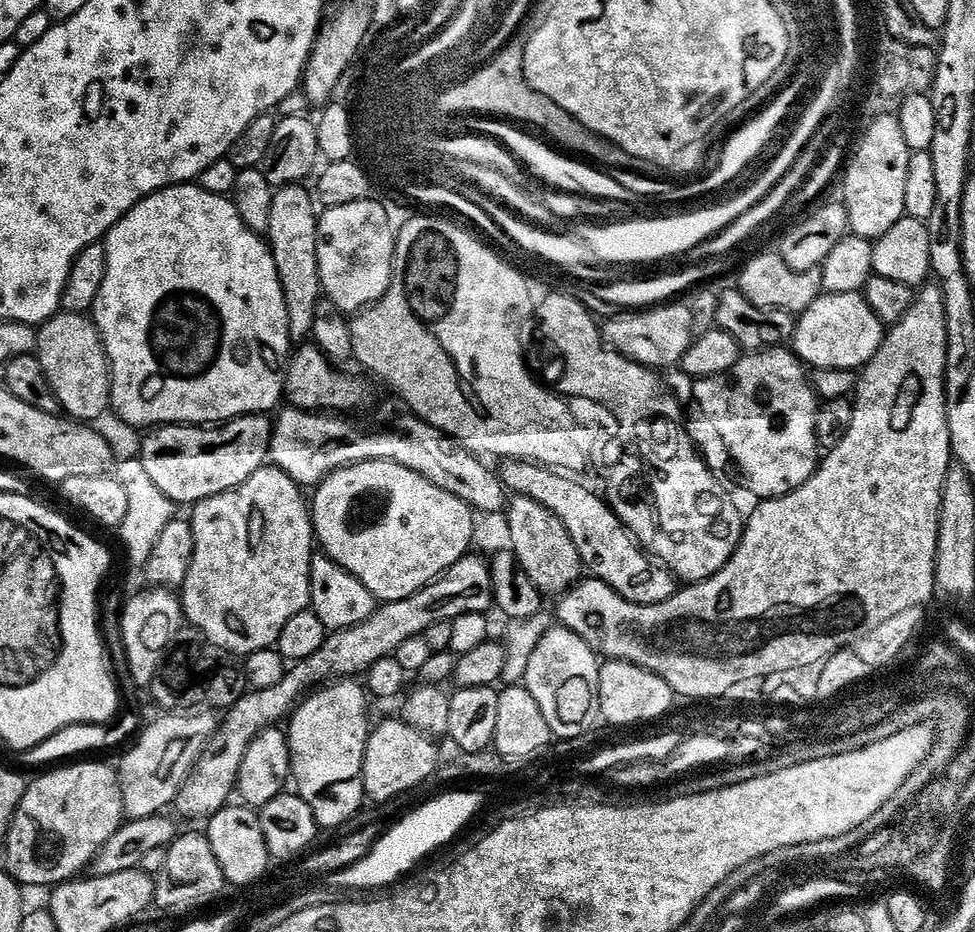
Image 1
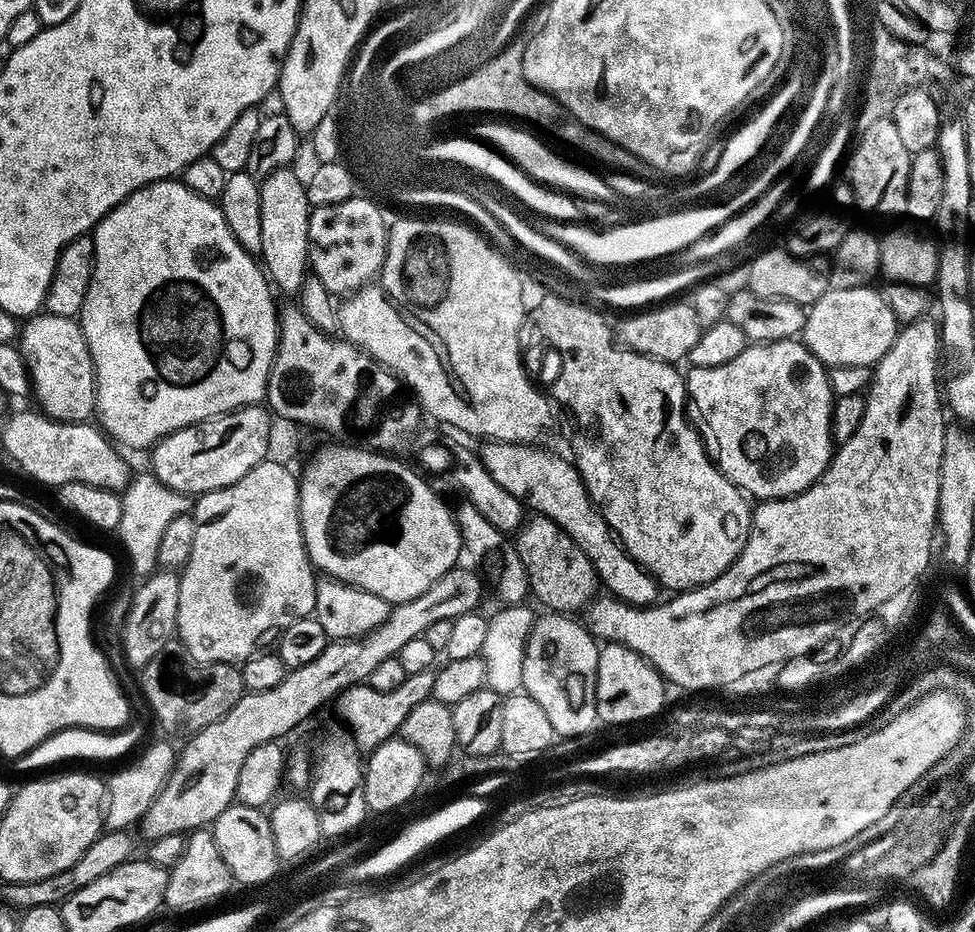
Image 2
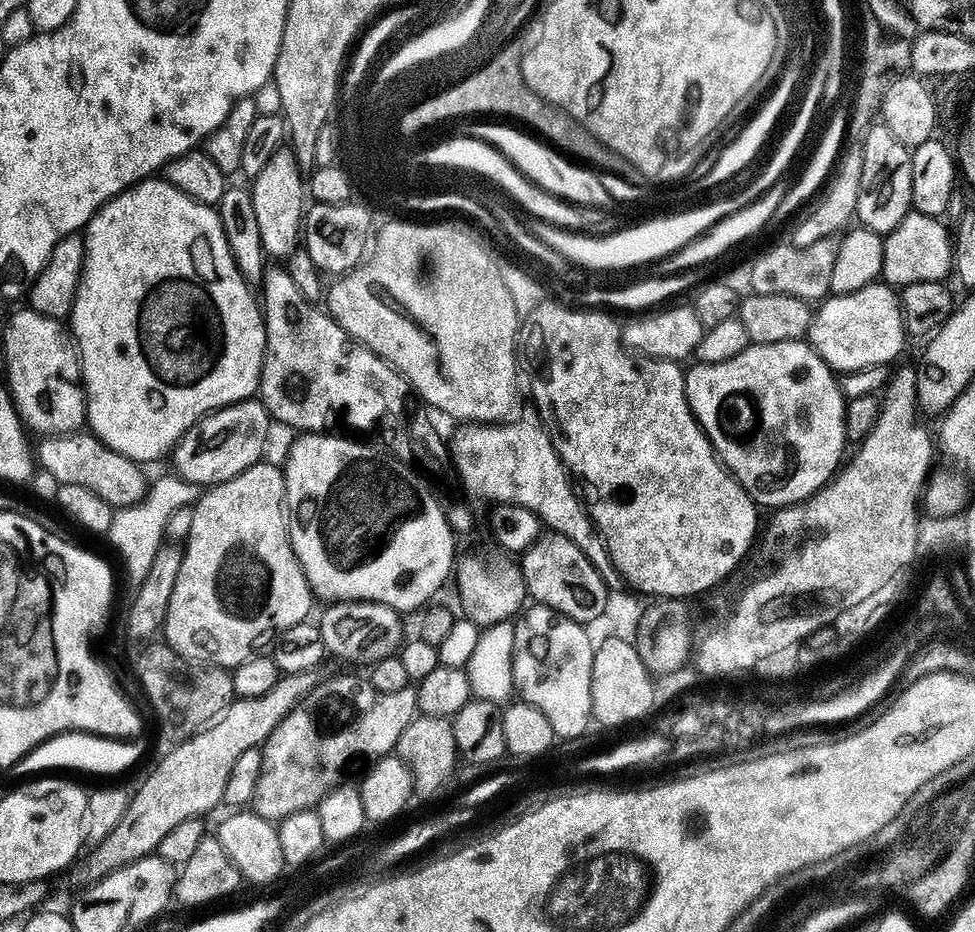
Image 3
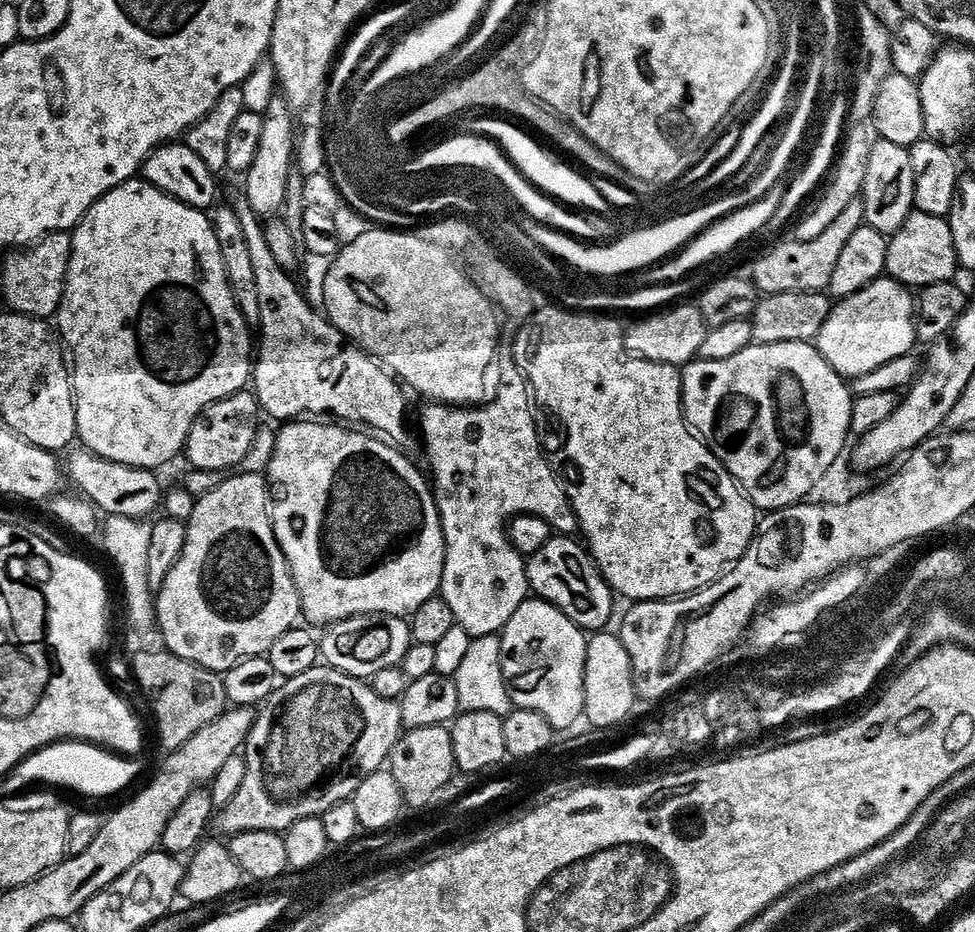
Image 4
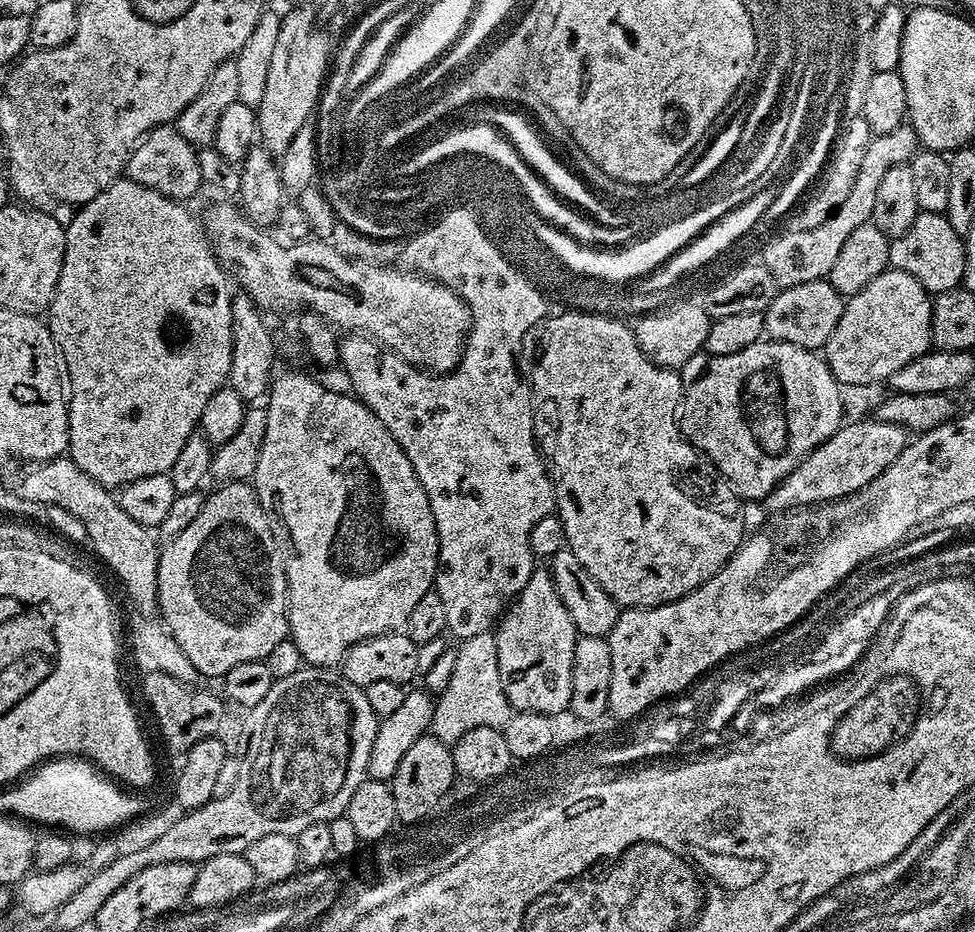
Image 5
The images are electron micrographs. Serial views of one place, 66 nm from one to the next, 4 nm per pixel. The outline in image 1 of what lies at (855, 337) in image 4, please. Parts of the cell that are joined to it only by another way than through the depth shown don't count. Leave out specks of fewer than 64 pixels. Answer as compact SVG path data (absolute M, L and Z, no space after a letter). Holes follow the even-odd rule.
M861 293L822 294L806 311L799 313L794 351L805 365L813 364L813 369L816 370L821 368L860 370L870 362L870 358L874 358L885 335L885 324L874 314L874 310L870 310Z

